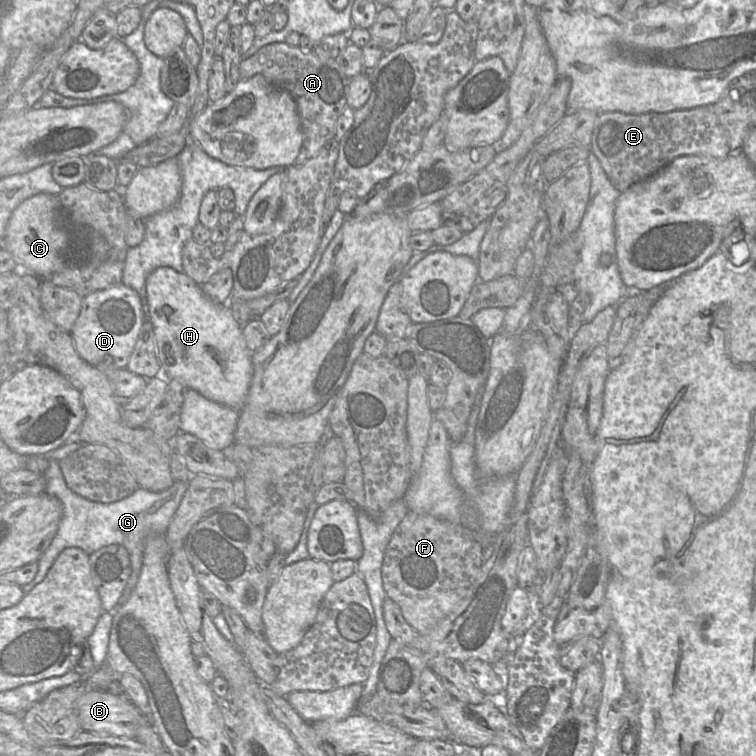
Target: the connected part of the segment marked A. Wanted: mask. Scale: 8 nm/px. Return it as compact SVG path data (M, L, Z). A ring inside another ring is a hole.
M276 42L261 47L249 58L243 59L239 64L239 74L242 79L261 74L273 85L288 91L295 100L303 139L294 166L300 166L314 157L334 137L337 119L347 107L351 80L336 59L321 58L313 51Z

